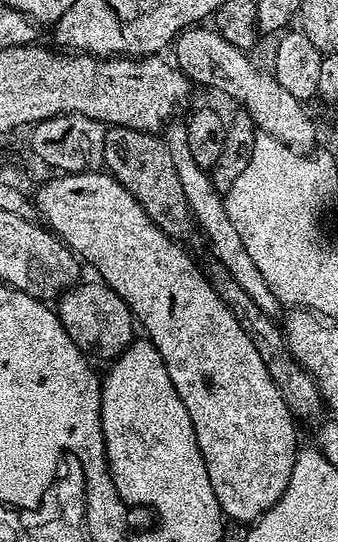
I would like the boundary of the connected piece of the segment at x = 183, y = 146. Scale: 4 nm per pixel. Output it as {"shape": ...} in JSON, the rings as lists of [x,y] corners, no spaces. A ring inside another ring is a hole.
{"shape":[[[169,125],[163,131],[162,141],[168,147],[170,160],[174,160],[174,172],[178,172],[178,184],[182,184],[182,192],[188,201],[195,225],[198,227],[199,233],[201,230],[208,237],[208,246],[212,249],[211,257],[220,262],[222,268],[226,268],[226,272],[230,272],[230,276],[234,276],[238,288],[242,288],[242,292],[246,292],[246,296],[250,296],[250,300],[254,300],[254,304],[258,304],[258,308],[262,308],[264,314],[276,316],[278,313],[277,315],[279,315],[282,303],[274,296],[274,292],[270,292],[270,284],[266,284],[262,272],[258,272],[258,267],[254,264],[250,252],[246,252],[246,244],[242,244],[242,236],[238,236],[238,232],[234,229],[234,224],[231,223],[230,216],[226,212],[221,191],[214,188],[205,167],[199,166],[190,153],[187,125],[176,125]]]}

